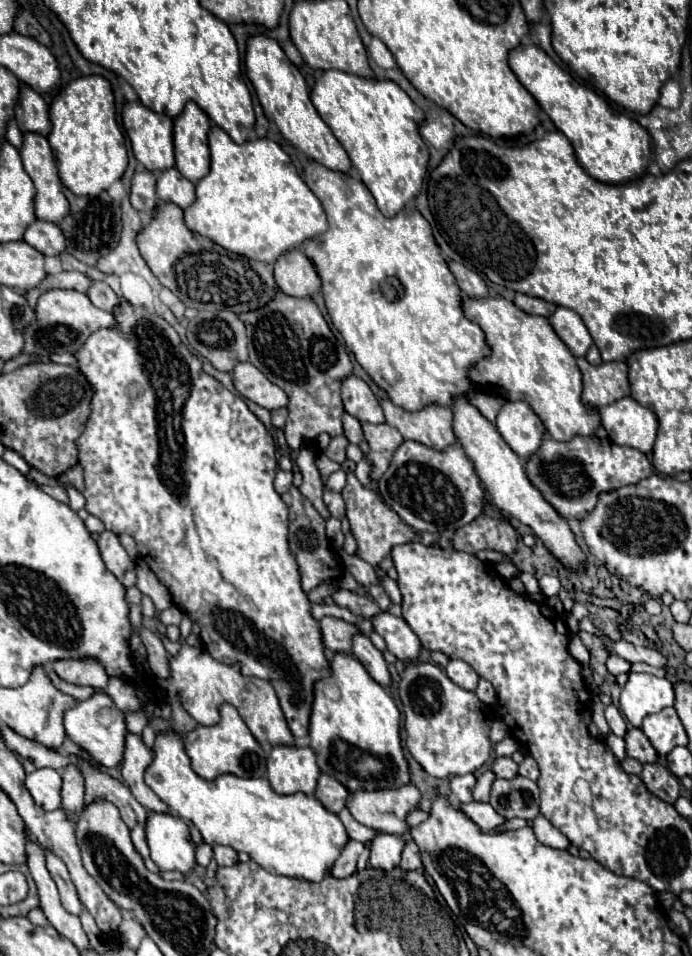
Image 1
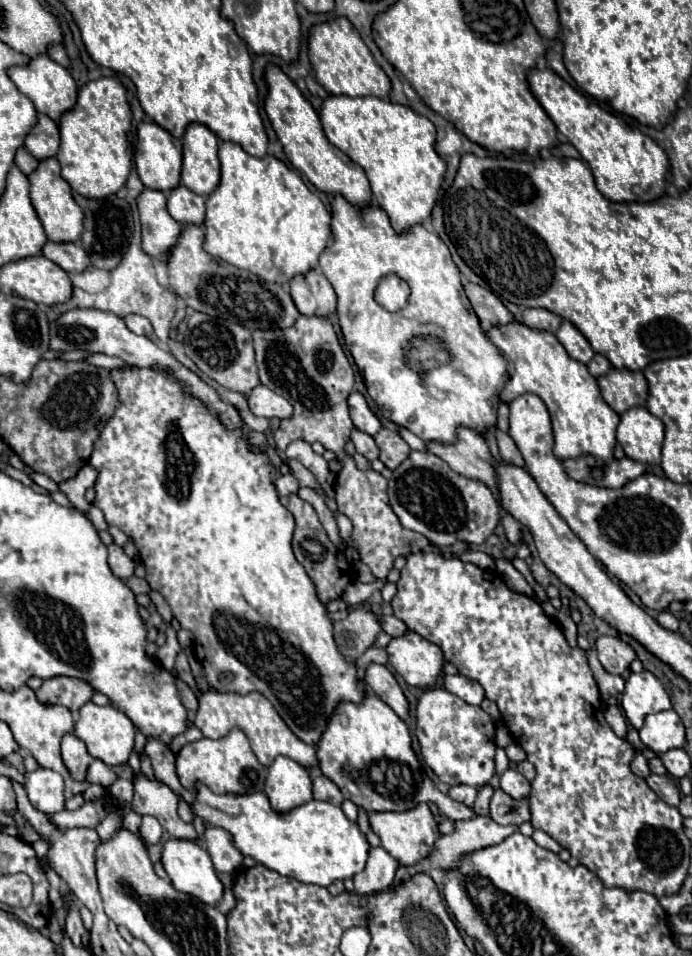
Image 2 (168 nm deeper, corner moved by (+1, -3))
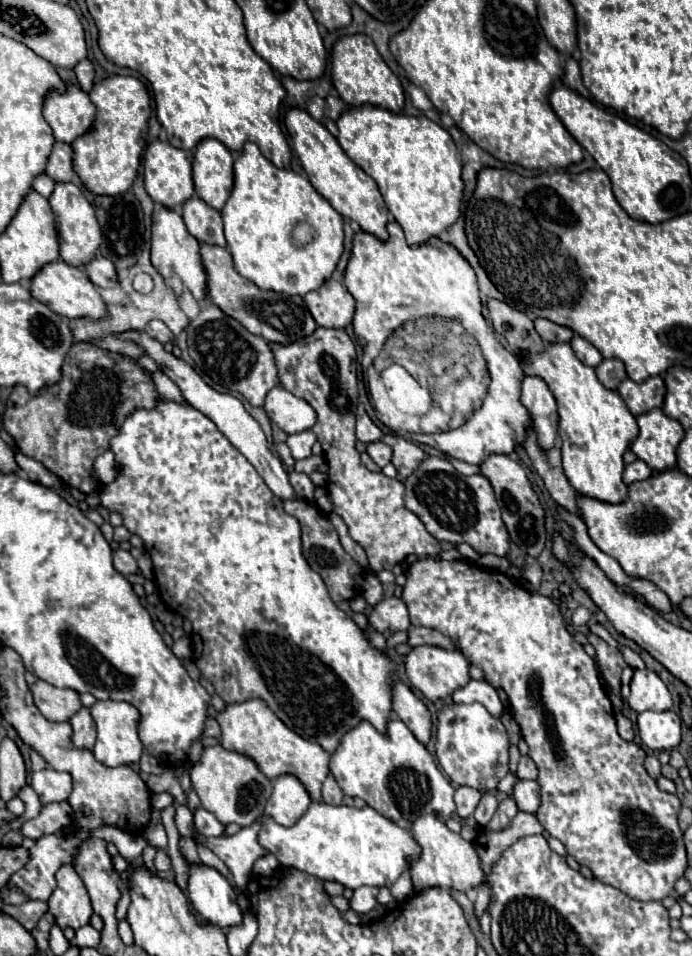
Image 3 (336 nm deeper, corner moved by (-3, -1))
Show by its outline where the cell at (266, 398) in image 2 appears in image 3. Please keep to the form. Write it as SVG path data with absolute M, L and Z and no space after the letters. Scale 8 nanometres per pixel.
M280 385L268 391L262 409L270 417L270 421L276 423L286 433L306 431L316 421L314 409L304 399L294 397Z

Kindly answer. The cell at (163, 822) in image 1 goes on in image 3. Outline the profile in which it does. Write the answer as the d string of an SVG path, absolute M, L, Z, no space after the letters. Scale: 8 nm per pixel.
M188 865L188 899L204 919L220 927L238 925L242 921L242 911L236 903L232 885L210 865Z

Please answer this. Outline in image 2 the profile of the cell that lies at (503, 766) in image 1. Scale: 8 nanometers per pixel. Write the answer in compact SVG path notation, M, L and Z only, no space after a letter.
M508 769L500 777L500 789L508 793L512 799L524 799L530 795L530 783L518 771L512 771L512 769Z

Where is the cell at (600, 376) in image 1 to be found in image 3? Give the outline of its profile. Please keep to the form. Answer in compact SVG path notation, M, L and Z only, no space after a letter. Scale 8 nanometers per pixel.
M654 375L642 383L636 383L632 379L624 379L618 385L618 393L624 399L626 407L632 415L640 415L646 411L652 411L656 407L662 407L664 403L664 381L660 375Z

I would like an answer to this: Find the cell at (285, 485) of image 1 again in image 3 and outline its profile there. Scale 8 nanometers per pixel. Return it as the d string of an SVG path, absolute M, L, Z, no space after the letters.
M292 471L290 473L290 485L292 485L296 497L300 497L304 501L312 501L314 499L314 483L310 481L308 475Z

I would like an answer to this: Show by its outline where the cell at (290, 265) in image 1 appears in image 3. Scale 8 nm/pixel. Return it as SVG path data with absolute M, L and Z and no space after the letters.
M332 277L326 279L320 289L306 293L304 303L318 325L344 329L352 321L354 299L346 287Z

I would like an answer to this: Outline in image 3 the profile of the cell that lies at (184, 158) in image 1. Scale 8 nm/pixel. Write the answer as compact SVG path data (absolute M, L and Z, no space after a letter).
M206 137L194 149L192 179L196 195L220 211L228 189L232 189L232 151L218 139Z

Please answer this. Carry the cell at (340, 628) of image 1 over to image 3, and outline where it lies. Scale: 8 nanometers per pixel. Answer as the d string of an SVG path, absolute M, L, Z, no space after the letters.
M398 597L382 599L372 611L368 613L370 629L384 633L384 631L406 631L410 625L406 605Z

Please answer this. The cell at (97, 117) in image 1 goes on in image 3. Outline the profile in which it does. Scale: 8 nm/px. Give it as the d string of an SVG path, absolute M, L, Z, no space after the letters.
M114 75L114 77L104 79L98 85L94 85L92 91L90 91L90 99L96 105L98 113L94 117L92 131L88 129L84 135L80 135L78 139L72 141L74 171L90 193L94 193L94 195L120 195L120 193L124 193L132 187L136 173L138 173L138 167L140 167L140 155L142 155L142 149L144 149L142 143L140 143L140 137L148 127L150 95L148 95L148 89L144 87L144 83L140 83L136 77Z

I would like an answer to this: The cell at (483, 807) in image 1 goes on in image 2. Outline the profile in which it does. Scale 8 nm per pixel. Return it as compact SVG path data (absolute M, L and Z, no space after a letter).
M366 695L362 705L338 705L318 743L318 761L320 771L340 787L342 795L368 813L408 811L420 803L434 803L452 821L474 817L470 807L450 799L432 783L412 749L406 723L376 695Z

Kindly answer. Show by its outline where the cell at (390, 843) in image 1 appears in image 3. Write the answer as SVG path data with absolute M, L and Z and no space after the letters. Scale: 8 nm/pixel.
M368 885L356 889L354 895L352 895L352 899L350 899L352 911L356 911L356 913L368 913L368 911L372 911L378 905L376 903L378 891L380 891L380 887L368 887Z

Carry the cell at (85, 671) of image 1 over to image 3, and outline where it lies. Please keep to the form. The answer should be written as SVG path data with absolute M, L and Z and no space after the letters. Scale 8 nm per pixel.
M40 679L30 689L36 707L50 721L68 721L82 709L80 695L74 689L58 689Z

